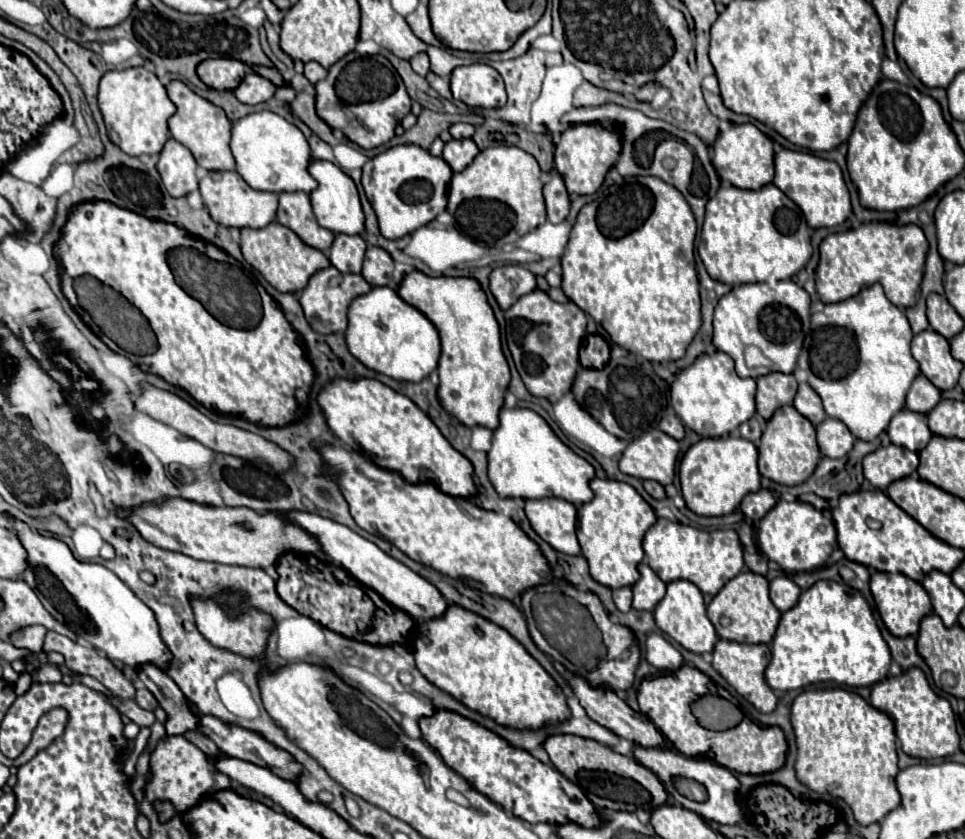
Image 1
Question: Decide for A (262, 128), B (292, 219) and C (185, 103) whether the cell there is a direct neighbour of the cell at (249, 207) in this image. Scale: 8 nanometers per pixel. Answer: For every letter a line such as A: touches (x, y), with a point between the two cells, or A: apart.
A: touches (252, 187)
B: touches (277, 207)
C: touches (219, 170)

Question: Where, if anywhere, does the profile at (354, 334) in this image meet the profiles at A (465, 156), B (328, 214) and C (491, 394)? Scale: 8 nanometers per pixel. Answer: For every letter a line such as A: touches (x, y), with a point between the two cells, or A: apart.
A: apart
B: apart
C: touches (427, 319)

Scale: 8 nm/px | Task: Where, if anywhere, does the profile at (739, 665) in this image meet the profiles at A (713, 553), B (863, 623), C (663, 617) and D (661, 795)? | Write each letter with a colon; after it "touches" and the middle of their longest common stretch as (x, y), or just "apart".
A: apart
B: touches (765, 670)
C: touches (713, 646)
D: apart

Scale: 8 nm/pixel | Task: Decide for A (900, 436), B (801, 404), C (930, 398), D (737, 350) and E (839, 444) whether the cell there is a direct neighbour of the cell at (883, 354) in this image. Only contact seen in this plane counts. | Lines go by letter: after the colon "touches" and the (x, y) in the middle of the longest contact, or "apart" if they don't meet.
A: touches (891, 418)
B: touches (818, 394)
C: touches (909, 388)
D: touches (798, 353)
E: touches (843, 423)

